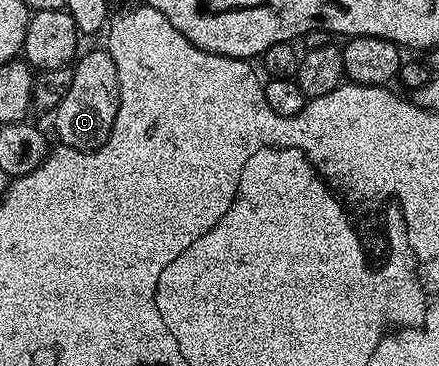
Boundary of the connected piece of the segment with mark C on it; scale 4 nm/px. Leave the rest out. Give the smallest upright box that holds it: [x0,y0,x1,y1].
[53,50,119,152]

